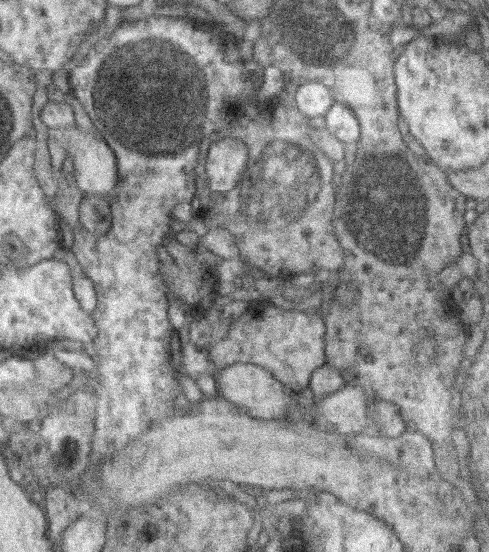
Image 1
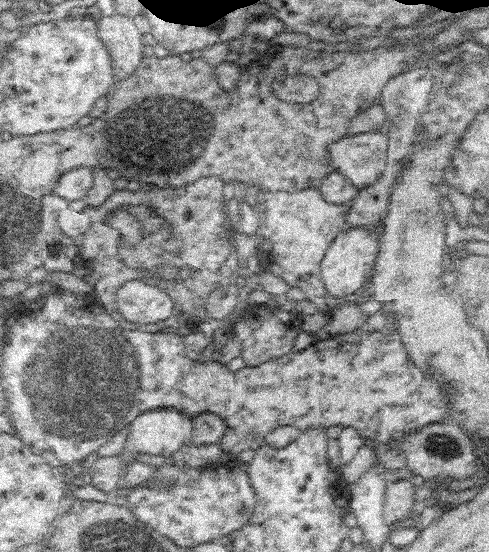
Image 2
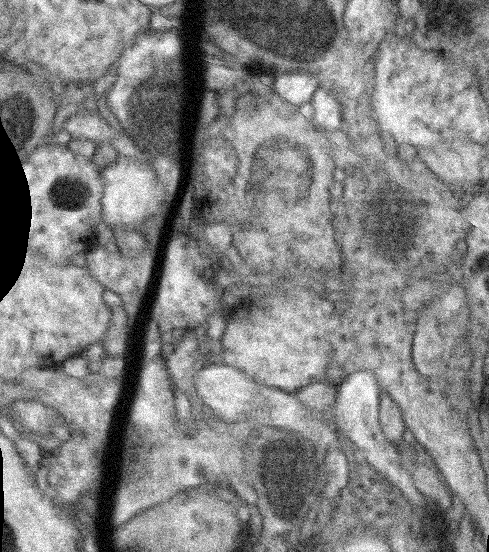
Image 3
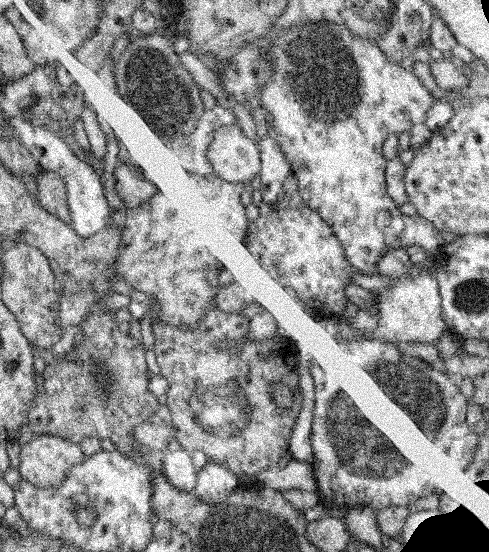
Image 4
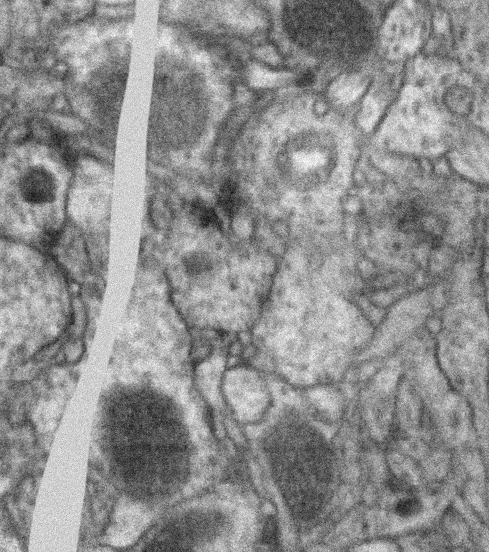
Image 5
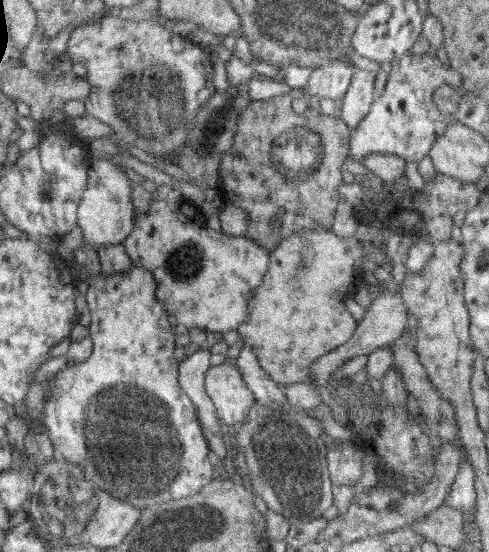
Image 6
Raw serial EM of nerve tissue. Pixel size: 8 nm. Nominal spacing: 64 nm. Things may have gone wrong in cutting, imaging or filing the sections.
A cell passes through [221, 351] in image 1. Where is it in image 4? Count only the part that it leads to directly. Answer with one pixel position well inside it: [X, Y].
[171, 245]

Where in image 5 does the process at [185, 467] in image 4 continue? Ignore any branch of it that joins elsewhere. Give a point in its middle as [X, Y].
[374, 106]

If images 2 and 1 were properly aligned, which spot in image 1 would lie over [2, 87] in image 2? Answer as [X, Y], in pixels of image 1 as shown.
[444, 55]

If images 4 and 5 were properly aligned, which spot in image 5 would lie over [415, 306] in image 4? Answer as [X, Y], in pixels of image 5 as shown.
[90, 191]

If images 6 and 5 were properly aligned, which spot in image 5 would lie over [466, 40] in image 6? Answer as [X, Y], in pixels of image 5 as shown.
[475, 41]

